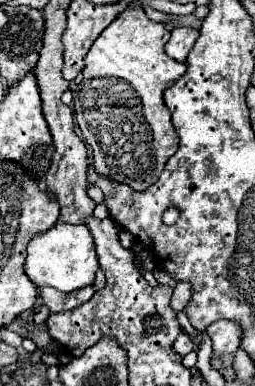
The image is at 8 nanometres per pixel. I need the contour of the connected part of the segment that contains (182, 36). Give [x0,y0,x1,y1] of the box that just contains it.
[166,28,198,62]

